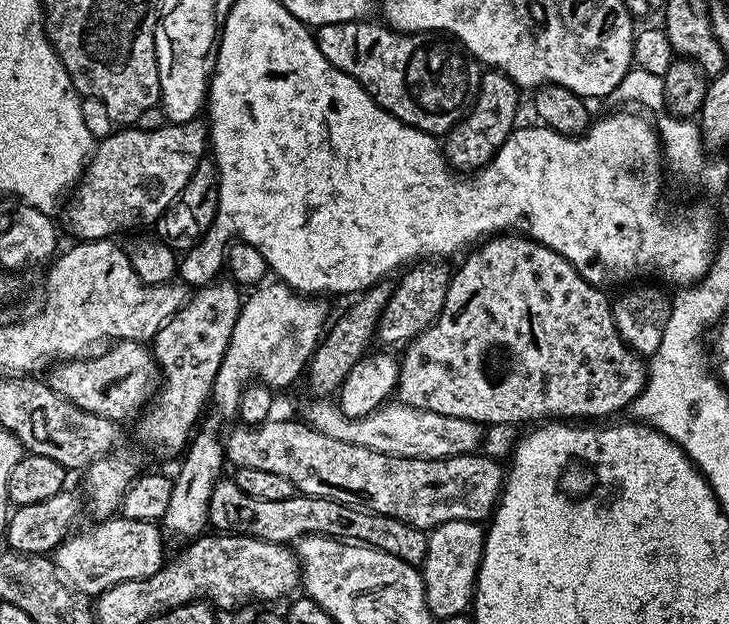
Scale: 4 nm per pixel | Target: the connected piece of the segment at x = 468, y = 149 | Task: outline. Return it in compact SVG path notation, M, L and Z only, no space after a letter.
M488 70L480 77L478 94L472 109L443 137L444 156L453 169L460 174L480 171L492 160L492 156L506 142L506 138L517 127L516 111L520 108L521 89L509 76Z

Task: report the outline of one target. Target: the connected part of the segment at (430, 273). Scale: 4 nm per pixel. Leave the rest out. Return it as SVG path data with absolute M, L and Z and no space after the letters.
M416 262L403 273L400 281L395 281L390 302L380 311L380 321L376 327L376 335L381 345L407 345L430 327L442 314L442 306L446 302L448 288L452 285L453 269L447 268L444 262Z

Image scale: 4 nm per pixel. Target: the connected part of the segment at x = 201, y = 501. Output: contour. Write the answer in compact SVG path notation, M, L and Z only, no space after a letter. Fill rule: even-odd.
M197 431L193 435L186 451L180 469L174 472L170 506L166 506L166 514L162 521L163 527L169 532L177 532L180 536L195 538L209 527L208 503L216 481L221 479L220 467L225 467L226 457L221 437L212 432Z

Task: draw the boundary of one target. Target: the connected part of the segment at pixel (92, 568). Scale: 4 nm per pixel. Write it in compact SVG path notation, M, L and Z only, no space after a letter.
M115 516L99 521L94 526L86 533L82 532L78 535L75 533L66 538L55 549L52 556L56 562L57 571L76 591L80 591L87 596L97 596L123 581L152 577L163 567L166 560L166 557L164 557L164 540L162 538L163 531L157 523L149 520L126 519Z

